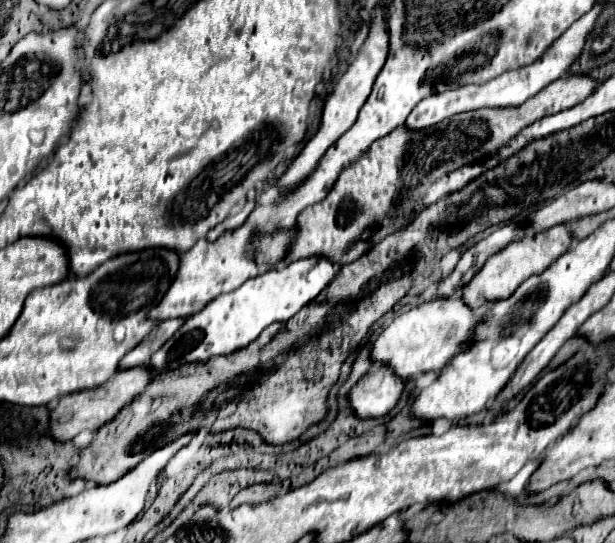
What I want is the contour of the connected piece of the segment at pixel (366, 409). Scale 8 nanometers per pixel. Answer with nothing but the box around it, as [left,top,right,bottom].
[350,364,408,418]

